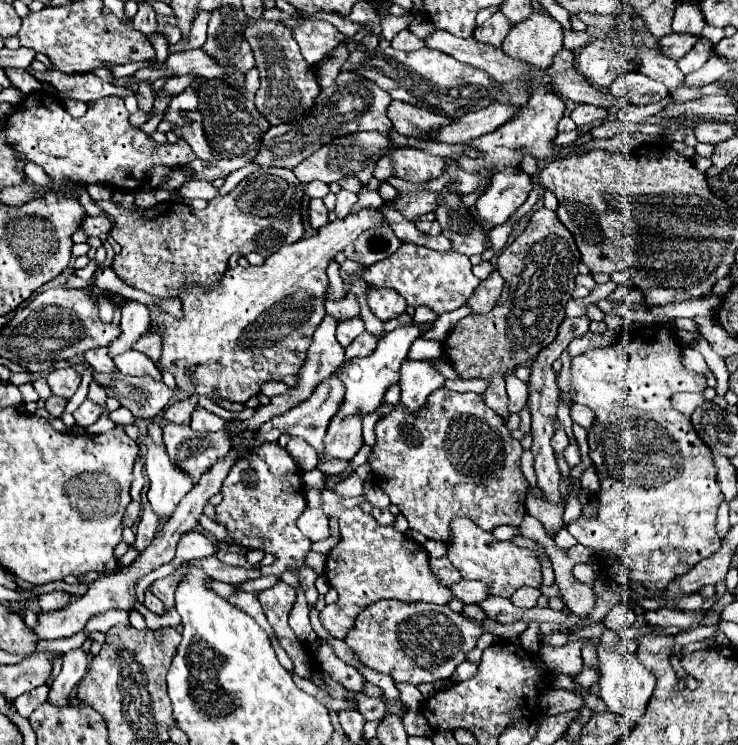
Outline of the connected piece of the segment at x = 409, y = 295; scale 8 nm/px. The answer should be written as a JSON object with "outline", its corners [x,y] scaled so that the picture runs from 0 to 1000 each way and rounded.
{"outline":[[[545,325],[537,341],[515,349],[491,362],[491,373],[501,387],[534,387],[556,413],[580,411],[591,421],[612,419],[634,405],[650,376],[640,368],[640,354],[634,344],[621,338],[591,338],[575,330]]]}

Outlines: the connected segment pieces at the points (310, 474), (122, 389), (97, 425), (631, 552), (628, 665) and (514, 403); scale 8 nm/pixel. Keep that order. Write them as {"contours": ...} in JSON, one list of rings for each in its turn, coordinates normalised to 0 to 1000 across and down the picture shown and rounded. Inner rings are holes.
{"contours":[[[[430,628],[409,634],[409,651],[416,656],[436,656],[440,654],[440,638]]],[[[127,499],[127,510],[136,513],[146,532],[163,537],[168,548],[179,553],[182,561],[209,561],[214,553],[228,548],[238,532],[238,523],[228,521],[220,510],[209,510],[203,505],[182,507],[168,505],[163,499]]],[[[144,550],[144,556],[138,556],[138,561],[136,561],[133,566],[127,566],[125,572],[119,572],[117,580],[119,580],[119,583],[136,583],[136,580],[152,577],[154,572],[157,572],[157,569],[154,569],[152,564],[146,564],[146,550]]],[[[908,440],[862,443],[862,451],[851,459],[798,470],[775,481],[772,502],[775,537],[802,548],[808,556],[797,580],[797,599],[816,658],[810,663],[810,693],[802,698],[783,695],[770,706],[770,714],[810,746],[825,749],[817,754],[827,770],[867,781],[883,797],[898,796],[905,781],[927,773],[949,752],[976,738],[970,693],[978,660],[973,658],[965,609],[949,593],[938,566],[908,542],[908,534],[919,526],[954,526],[957,505],[924,494],[924,467]]],[[[818,846],[813,854],[816,864],[810,867],[810,883],[813,883],[813,937],[821,942],[824,956],[840,958],[859,972],[867,969],[867,964],[875,956],[875,945],[883,934],[883,926],[889,921],[889,910],[883,910],[883,902],[873,899],[862,881],[856,878],[837,878],[835,864],[840,862],[840,854],[832,846]]],[[[694,499],[686,510],[686,523],[688,523],[688,534],[691,534],[691,542],[688,542],[688,550],[691,553],[705,553],[715,537],[715,518],[713,513],[702,510],[699,502]]]]}

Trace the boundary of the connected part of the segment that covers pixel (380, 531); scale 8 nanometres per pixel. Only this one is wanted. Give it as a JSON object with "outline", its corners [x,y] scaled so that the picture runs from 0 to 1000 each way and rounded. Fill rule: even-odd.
{"outline":[[[450,658],[436,660],[436,685],[444,693],[455,693],[461,701],[463,728],[447,738],[442,749],[439,770],[444,784],[458,792],[458,805],[444,811],[434,821],[436,840],[447,848],[447,854],[466,859],[466,854],[480,843],[485,824],[512,808],[512,805],[545,805],[545,808],[583,808],[583,811],[607,811],[612,797],[607,797],[604,787],[591,781],[591,773],[580,765],[580,741],[553,722],[534,711],[534,706],[515,706],[504,690],[488,682],[466,682],[461,677],[461,666]]]}

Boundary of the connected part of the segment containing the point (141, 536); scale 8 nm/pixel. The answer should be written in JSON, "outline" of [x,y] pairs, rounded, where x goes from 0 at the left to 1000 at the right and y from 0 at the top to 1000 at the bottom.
{"outline":[[[203,677],[195,679],[192,685],[192,695],[190,695],[190,703],[187,703],[187,711],[184,711],[184,728],[182,728],[182,736],[184,738],[198,738],[206,728],[206,722],[211,719],[211,709],[217,706],[217,693],[206,685]]]}

